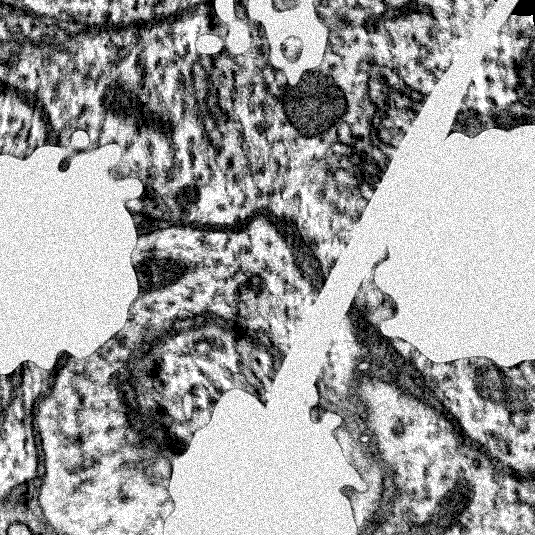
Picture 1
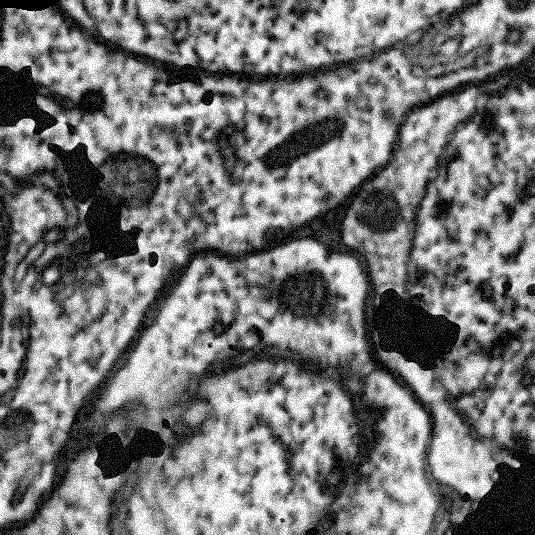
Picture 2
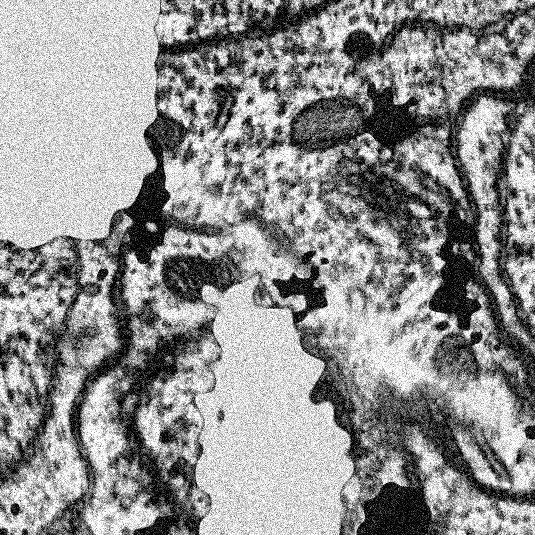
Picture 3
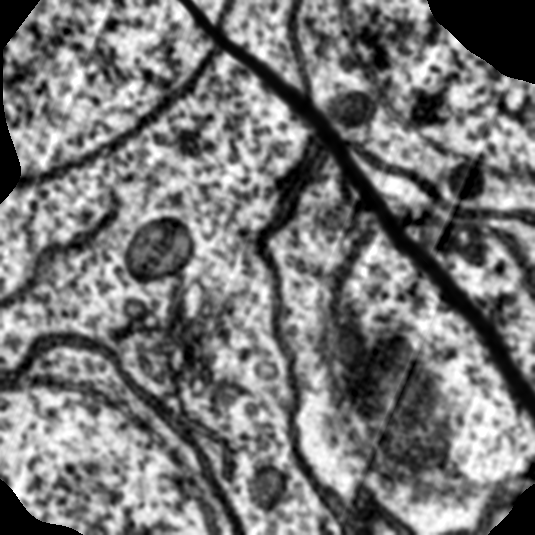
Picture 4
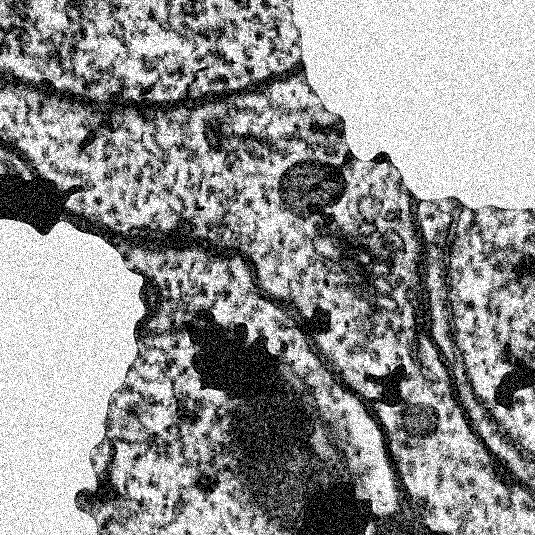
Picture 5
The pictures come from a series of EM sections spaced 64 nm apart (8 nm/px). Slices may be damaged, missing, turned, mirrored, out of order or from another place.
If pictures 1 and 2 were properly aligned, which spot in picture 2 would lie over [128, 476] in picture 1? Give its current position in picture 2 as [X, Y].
[365, 500]

